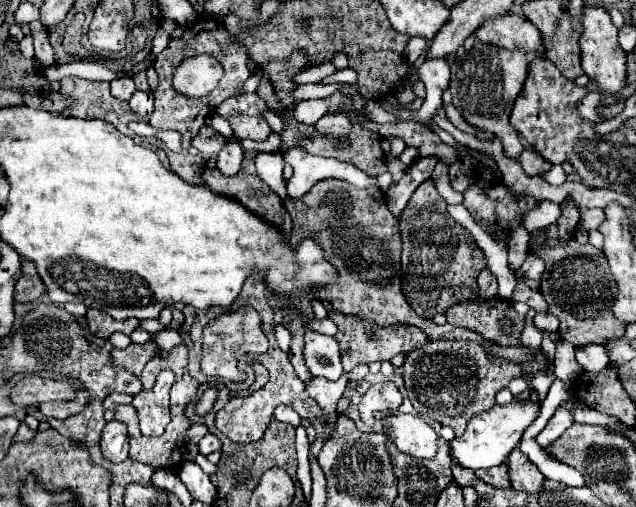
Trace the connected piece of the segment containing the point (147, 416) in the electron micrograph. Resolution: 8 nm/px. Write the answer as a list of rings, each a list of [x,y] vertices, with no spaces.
[[[161,371],[155,381],[153,391],[141,391],[133,397],[133,407],[139,417],[139,429],[143,435],[155,437],[163,435],[167,423],[171,421],[169,415],[169,389],[175,377],[171,371]]]

